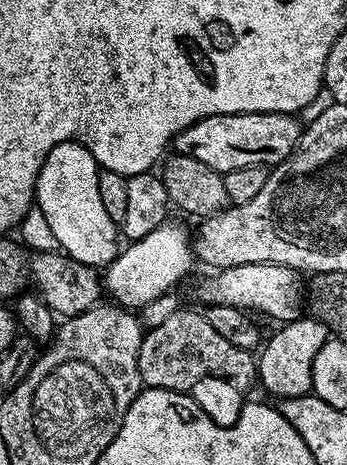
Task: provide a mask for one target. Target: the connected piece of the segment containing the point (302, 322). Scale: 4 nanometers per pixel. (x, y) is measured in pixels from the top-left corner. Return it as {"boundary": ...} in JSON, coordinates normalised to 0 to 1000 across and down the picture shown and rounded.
{"boundary":[[[870,680],[850,692],[830,692],[807,699],[807,708],[784,723],[767,729],[764,742],[755,746],[752,759],[741,770],[741,813],[758,830],[781,847],[795,847],[795,858],[818,856],[865,856],[882,847],[899,845],[896,828],[902,826],[902,774],[914,774],[914,757],[925,757],[925,748],[948,731],[948,712],[937,695],[919,692],[899,680]]]}

